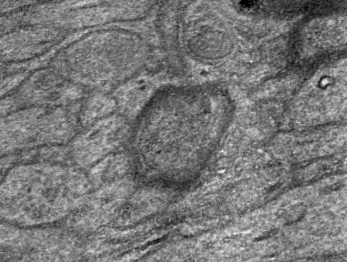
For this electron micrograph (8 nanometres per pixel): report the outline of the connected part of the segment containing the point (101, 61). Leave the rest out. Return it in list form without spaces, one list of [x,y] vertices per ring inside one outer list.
[[[97,31],[58,52],[49,67],[61,77],[82,85],[87,91],[111,93],[118,84],[144,67],[150,49],[138,35],[128,31]]]

